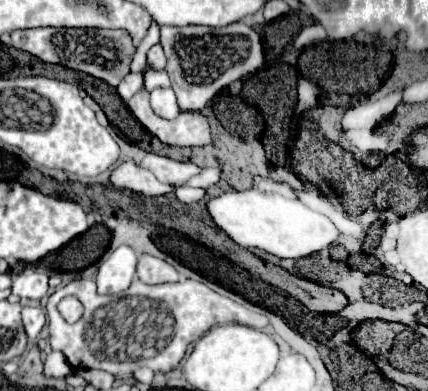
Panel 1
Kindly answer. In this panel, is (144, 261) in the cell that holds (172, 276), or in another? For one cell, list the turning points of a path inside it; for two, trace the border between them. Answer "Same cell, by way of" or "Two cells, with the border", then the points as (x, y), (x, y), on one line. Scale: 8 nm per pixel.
Same cell, by way of (156, 270)

